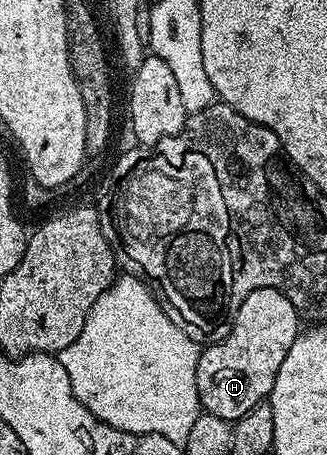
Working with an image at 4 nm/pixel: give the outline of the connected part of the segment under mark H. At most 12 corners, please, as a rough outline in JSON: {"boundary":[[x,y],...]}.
{"boundary":[[251,289],[198,354],[203,410],[231,423],[269,398],[300,332],[279,289]]}

